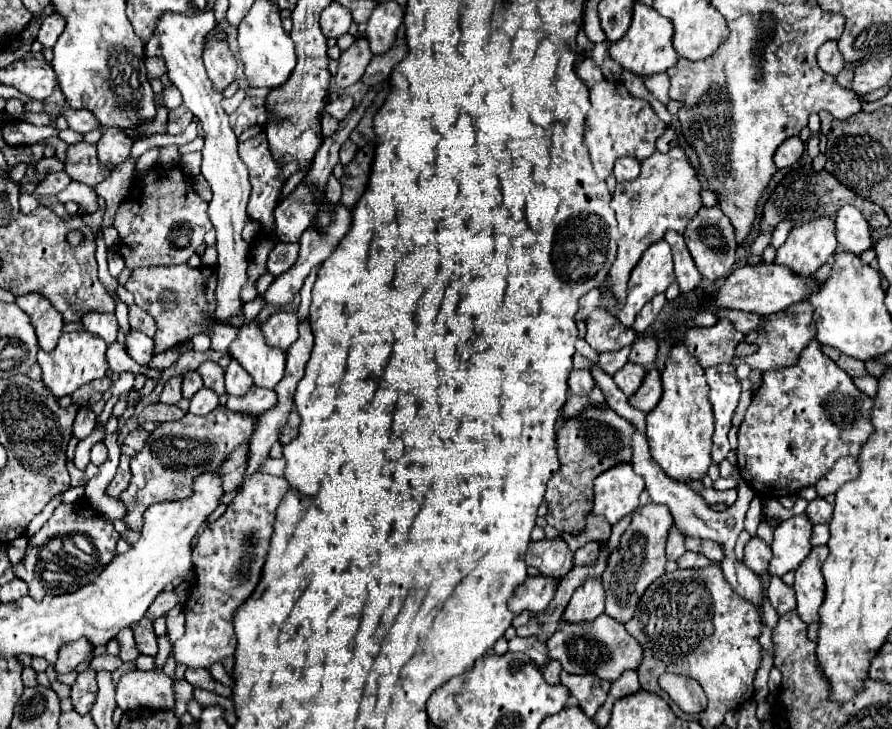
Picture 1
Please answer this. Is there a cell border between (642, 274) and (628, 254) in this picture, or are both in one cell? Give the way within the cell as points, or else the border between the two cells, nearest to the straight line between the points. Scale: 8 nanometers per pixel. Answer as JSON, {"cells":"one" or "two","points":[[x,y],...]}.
{"cells":"two","points":[[604,286],[609,287],[613,297],[624,303],[627,283],[634,266],[636,266],[638,260],[650,244],[663,239]]}

